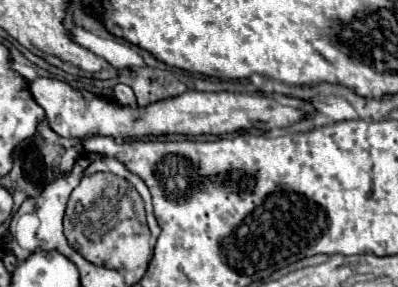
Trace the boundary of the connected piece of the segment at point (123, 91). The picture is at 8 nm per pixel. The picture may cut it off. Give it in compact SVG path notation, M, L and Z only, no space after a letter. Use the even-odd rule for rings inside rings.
M123 83L115 85L115 99L117 99L121 105L129 105L129 107L137 105L135 95L133 95L133 89L131 89L129 85L123 85Z

